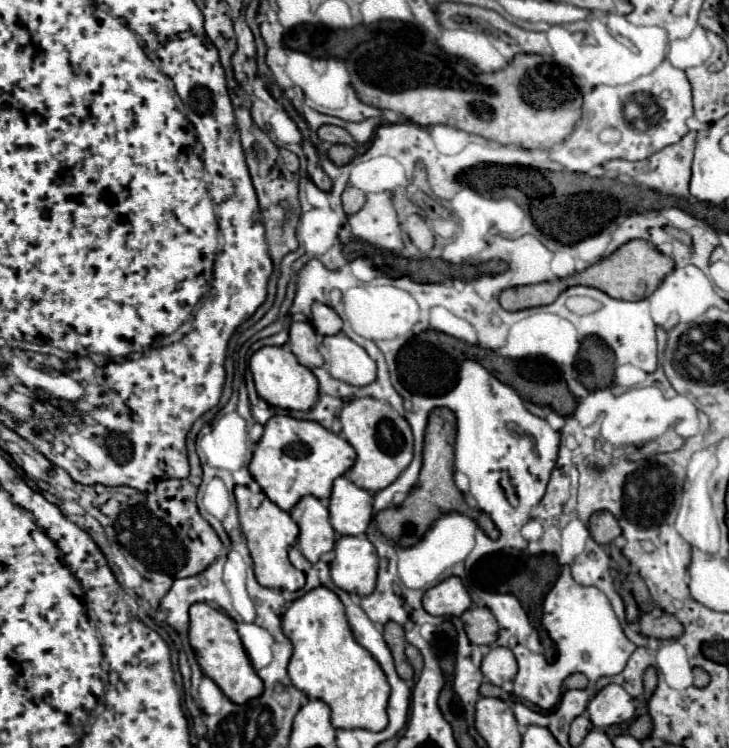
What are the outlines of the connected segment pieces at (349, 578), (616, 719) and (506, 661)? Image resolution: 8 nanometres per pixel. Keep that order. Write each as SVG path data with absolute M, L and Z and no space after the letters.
M340 537L330 563L332 581L348 591L366 597L376 587L378 557L366 537Z
M606 685L588 703L588 717L596 727L610 727L630 721L636 713L636 701L620 685Z
M494 645L482 659L482 673L492 685L502 685L516 675L516 657L510 649Z

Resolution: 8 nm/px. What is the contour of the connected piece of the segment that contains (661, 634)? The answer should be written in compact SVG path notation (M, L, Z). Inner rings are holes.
M646 613L640 617L640 633L644 633L646 637L666 641L666 639L680 637L682 631L684 631L682 623L676 617L672 617L670 613L662 613L660 617Z

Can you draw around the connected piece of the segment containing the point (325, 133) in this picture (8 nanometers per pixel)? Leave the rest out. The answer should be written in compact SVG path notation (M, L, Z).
M322 125L318 129L318 139L326 141L326 143L344 143L344 145L354 145L352 135L336 125Z

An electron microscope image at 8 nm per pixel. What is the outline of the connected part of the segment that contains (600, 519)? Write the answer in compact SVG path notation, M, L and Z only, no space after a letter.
M596 511L592 517L590 517L590 523L588 523L588 529L590 529L590 535L596 543L600 545L608 545L612 543L618 535L622 535L622 529L616 521L616 517L608 511Z

